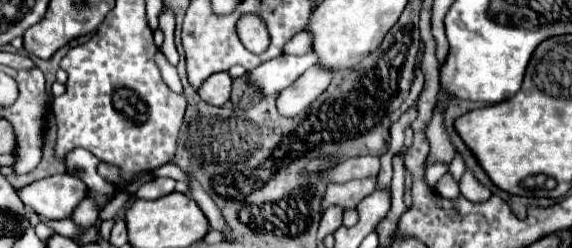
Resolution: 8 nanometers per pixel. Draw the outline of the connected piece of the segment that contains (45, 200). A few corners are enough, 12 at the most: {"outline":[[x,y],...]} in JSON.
{"outline":[[68,173],[18,191],[44,219],[70,217],[86,193]]}

